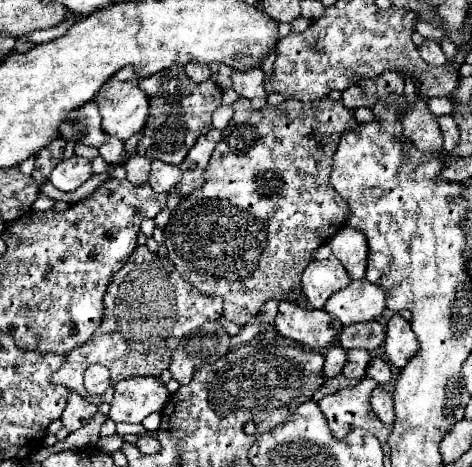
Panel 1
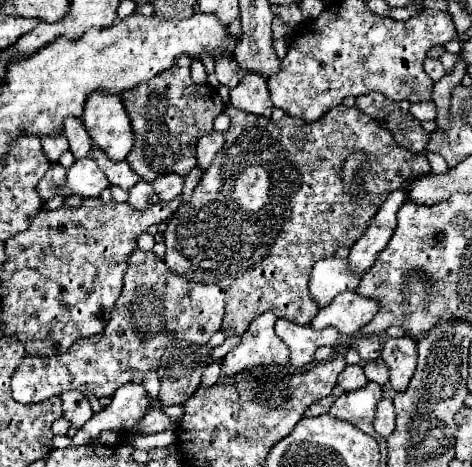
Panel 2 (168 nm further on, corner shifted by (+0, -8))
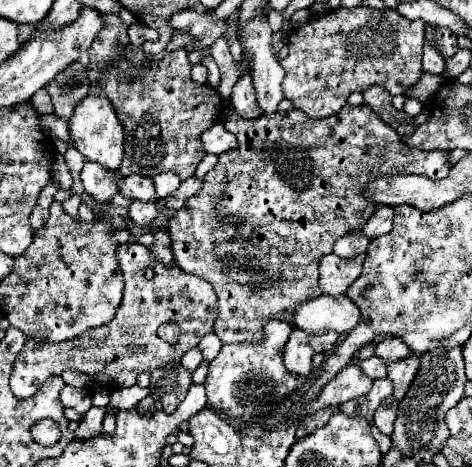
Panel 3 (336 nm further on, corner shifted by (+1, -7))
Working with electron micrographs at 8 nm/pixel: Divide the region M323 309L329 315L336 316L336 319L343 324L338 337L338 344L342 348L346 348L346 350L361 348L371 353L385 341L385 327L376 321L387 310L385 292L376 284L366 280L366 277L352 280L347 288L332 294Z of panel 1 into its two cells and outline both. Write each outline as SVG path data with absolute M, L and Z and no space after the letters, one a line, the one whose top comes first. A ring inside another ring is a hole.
M366 277L359 278L332 294L323 309L336 316L343 326L376 321L387 310L385 292Z
M377 321L343 326L338 339L346 350L361 348L371 353L385 341L385 327Z

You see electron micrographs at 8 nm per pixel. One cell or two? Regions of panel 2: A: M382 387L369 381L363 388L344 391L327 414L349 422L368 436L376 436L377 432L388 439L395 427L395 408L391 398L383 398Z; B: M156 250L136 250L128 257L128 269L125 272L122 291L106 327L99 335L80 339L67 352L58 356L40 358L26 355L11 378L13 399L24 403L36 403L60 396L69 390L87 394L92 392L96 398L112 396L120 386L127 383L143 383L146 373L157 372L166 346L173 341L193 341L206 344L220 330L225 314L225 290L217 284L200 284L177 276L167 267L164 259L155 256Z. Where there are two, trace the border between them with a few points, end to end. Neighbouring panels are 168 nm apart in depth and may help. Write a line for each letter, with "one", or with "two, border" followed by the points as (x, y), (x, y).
A: two, border (382, 398), (377, 402), (373, 417), (372, 425), (376, 431)
B: one

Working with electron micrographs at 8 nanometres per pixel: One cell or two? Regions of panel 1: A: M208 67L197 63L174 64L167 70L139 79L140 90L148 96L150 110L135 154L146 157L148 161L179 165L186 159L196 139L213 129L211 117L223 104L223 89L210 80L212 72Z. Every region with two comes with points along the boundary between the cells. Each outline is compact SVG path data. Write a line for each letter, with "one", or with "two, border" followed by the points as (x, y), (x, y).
A: two, border (183, 65), (184, 71), (196, 82), (209, 79)

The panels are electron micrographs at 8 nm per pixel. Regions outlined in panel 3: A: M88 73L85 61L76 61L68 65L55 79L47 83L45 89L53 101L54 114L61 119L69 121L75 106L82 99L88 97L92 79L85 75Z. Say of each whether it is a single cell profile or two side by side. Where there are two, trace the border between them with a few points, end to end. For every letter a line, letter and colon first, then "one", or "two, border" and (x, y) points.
A: one

